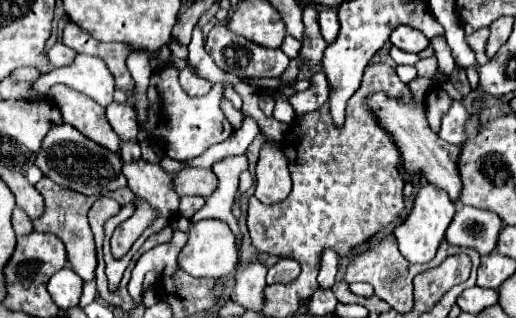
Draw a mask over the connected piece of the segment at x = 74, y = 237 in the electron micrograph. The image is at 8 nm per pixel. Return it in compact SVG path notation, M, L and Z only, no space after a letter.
M42 177L38 181L36 189L42 193L42 197L46 201L46 211L44 211L44 217L40 217L40 221L34 221L34 229L56 233L56 237L62 239L62 243L66 247L66 255L68 255L72 269L84 281L92 281L94 279L94 237L92 237L92 231L88 229L86 213L92 207L96 197L86 197L86 195L76 193L72 189L64 189L48 177Z

